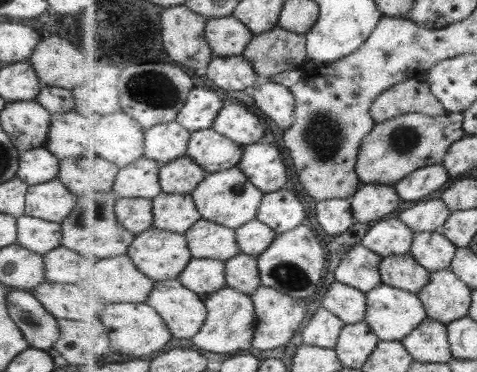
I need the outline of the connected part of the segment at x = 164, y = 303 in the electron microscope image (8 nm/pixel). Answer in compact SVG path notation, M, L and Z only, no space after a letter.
M179 279L156 281L147 301L180 339L193 339L207 320L204 297L194 293Z

